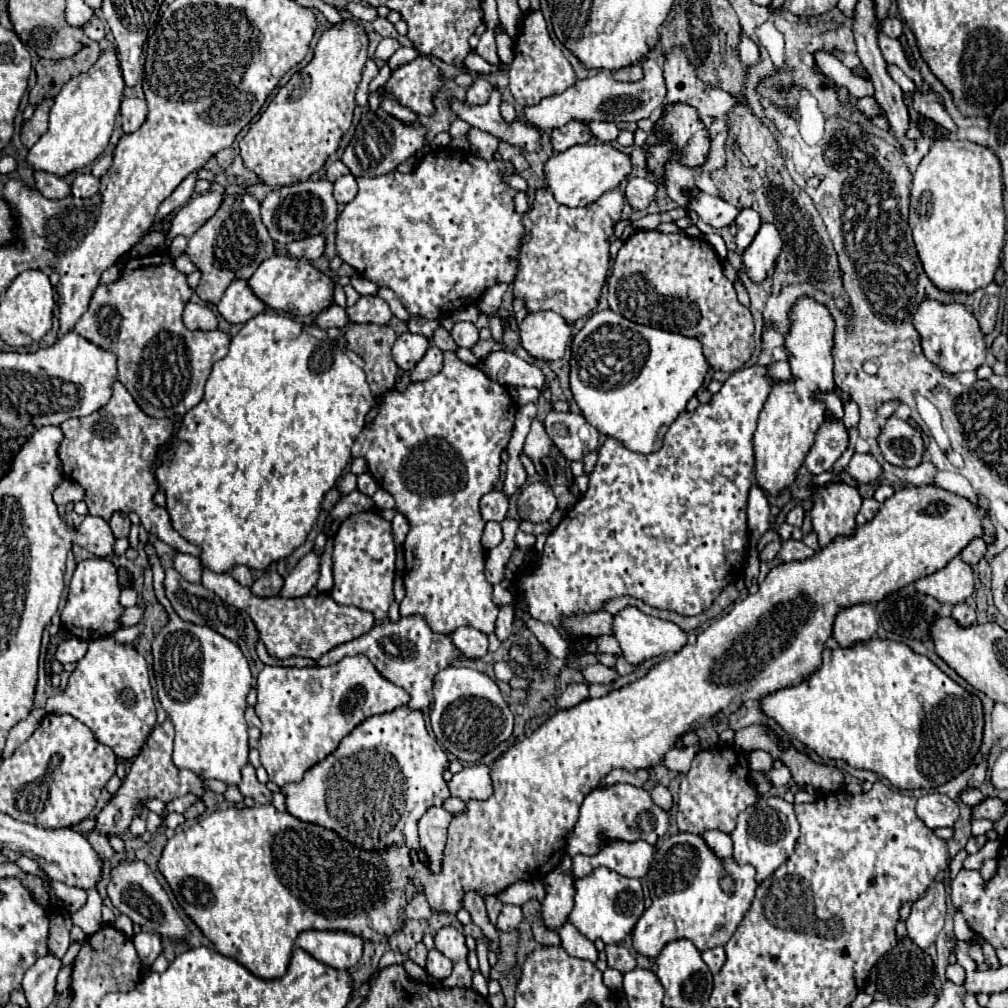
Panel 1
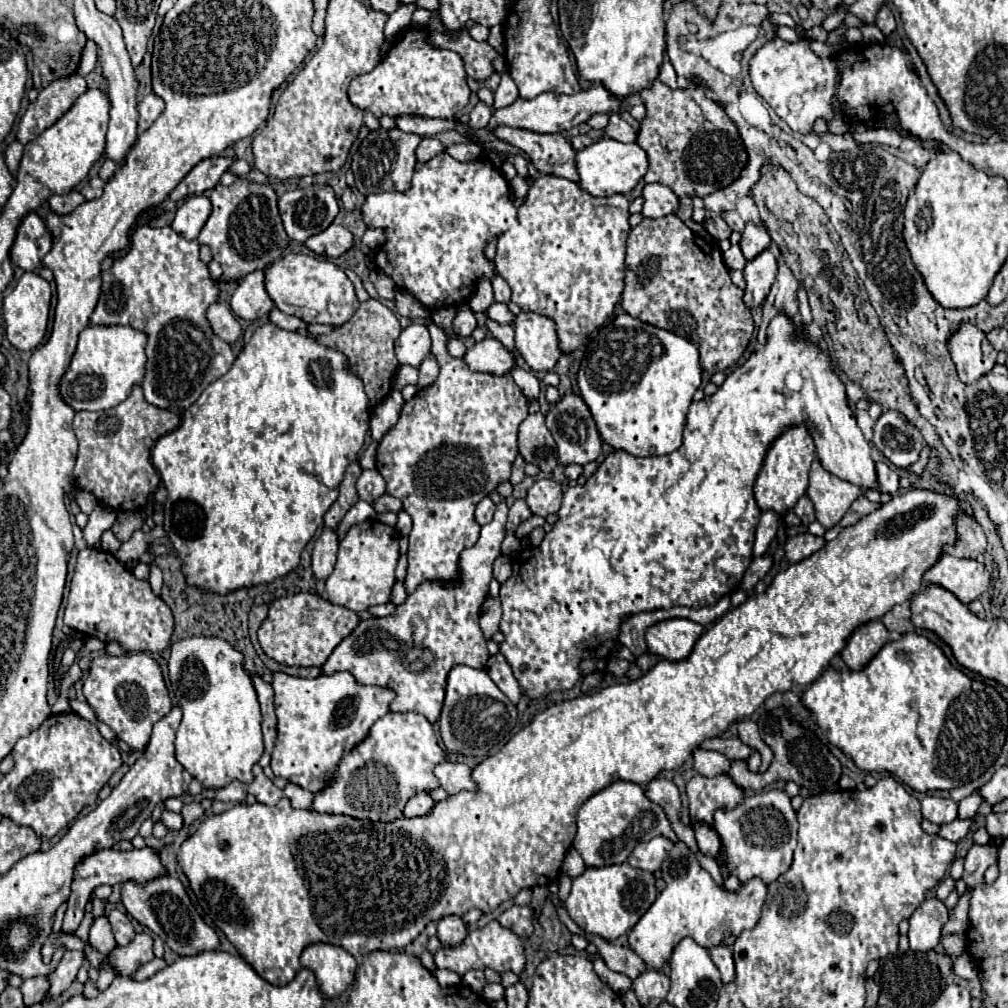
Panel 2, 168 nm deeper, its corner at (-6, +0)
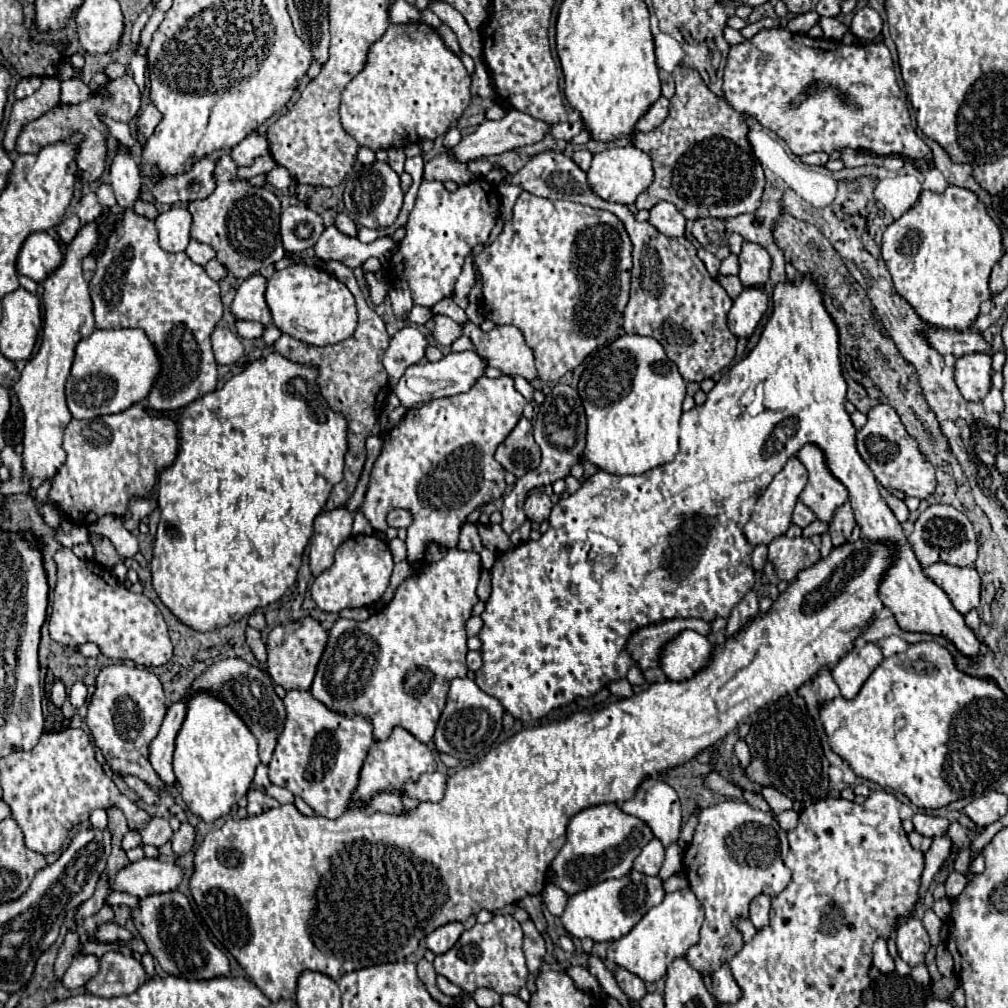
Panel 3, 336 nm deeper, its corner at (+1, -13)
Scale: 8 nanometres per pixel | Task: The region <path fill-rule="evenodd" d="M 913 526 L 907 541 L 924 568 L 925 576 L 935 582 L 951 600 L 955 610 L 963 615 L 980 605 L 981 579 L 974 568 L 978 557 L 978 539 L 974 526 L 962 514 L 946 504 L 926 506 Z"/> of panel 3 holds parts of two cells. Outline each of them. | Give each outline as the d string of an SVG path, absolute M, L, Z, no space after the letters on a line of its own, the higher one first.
M946 504L926 506L914 524L913 532L907 541L924 569L937 562L960 568L974 567L978 557L978 539L974 526L960 510Z
M944 562L925 567L925 576L935 582L963 615L980 605L981 579L974 567L960 568Z

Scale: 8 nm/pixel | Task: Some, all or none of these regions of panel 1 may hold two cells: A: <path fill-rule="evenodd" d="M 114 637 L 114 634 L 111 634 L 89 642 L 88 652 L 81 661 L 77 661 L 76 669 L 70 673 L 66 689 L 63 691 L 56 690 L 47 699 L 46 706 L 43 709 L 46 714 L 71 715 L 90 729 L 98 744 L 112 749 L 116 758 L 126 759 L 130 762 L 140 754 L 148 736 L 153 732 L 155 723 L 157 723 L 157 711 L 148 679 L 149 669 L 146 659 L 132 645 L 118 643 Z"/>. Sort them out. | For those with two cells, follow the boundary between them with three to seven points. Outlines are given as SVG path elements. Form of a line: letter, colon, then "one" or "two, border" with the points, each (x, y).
A: one

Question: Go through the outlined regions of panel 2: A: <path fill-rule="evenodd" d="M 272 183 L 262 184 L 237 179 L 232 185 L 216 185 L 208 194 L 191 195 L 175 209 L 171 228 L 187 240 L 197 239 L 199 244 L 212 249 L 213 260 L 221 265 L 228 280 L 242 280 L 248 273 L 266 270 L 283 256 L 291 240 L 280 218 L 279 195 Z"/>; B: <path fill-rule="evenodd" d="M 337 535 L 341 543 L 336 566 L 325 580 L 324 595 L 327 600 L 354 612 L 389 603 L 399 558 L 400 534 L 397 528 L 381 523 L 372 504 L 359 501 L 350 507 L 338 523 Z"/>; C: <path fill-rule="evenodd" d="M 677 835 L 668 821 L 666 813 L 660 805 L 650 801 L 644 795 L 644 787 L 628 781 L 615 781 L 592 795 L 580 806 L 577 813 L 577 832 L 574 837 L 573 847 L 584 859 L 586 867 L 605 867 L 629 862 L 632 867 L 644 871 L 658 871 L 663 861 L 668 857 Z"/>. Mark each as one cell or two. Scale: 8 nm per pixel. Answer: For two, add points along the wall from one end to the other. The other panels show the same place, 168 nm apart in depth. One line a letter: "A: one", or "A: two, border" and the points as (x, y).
A: two, border (208, 194), (211, 210), (199, 230), (197, 238)
B: two, border (376, 518), (366, 518), (356, 522), (341, 539)
C: two, border (674, 842), (661, 834), (654, 836), (647, 841), (641, 842), (629, 854), (627, 861)

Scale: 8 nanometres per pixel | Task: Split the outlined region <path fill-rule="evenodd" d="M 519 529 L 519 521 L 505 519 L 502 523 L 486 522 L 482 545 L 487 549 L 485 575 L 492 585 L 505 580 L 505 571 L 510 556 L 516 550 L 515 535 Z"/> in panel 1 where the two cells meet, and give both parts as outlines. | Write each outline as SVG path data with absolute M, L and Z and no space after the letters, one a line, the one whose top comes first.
M505 519L500 523L503 532L503 540L500 545L487 550L485 575L488 582L492 585L505 580L505 571L510 556L516 550L515 535L519 529L519 521L513 519Z
M486 522L485 532L482 537L482 545L484 545L487 550L500 545L500 542L503 540L503 532L501 529L502 527L498 522Z

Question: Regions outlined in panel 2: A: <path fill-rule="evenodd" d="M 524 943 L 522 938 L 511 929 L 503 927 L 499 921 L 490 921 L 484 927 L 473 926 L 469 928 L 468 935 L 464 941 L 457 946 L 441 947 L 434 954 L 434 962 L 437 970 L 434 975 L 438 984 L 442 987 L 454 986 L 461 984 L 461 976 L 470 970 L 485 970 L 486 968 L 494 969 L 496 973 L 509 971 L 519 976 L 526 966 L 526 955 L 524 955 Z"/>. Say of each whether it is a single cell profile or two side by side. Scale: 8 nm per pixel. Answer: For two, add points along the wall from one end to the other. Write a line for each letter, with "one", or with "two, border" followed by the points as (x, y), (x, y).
A: two, border (437, 969), (447, 968), (461, 975)

